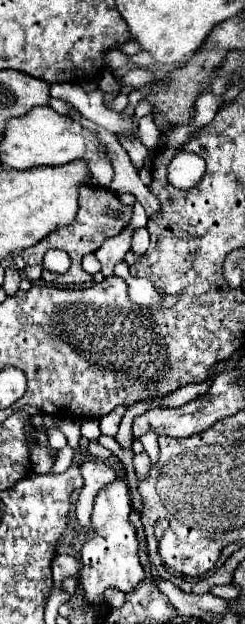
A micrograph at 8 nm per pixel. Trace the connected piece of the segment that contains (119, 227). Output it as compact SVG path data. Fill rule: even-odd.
M82 184L78 188L78 214L76 214L76 220L68 226L62 226L58 230L54 230L52 234L48 234L44 240L40 240L38 244L30 246L30 248L24 248L20 252L20 256L24 258L24 262L28 266L34 266L34 264L42 264L42 256L46 254L46 250L50 248L62 248L68 252L70 260L72 260L72 266L70 270L66 272L66 276L58 276L58 274L52 274L48 270L42 272L42 278L50 284L58 284L58 286L74 286L74 284L88 284L92 282L92 276L88 272L84 272L82 268L82 256L88 254L88 252L96 252L96 248L100 248L100 244L110 238L110 236L116 236L118 232L122 232L130 220L130 214L132 214L132 208L130 206L124 206L118 196L106 188L100 188L100 186L90 186L90 184ZM108 210L116 210L120 212L120 216L110 216Z

